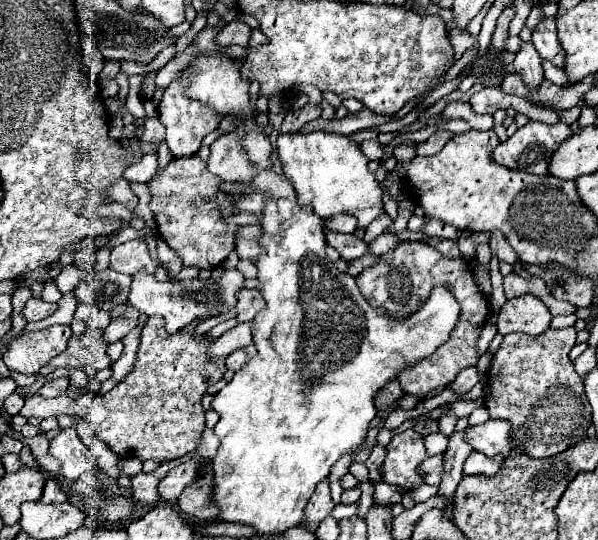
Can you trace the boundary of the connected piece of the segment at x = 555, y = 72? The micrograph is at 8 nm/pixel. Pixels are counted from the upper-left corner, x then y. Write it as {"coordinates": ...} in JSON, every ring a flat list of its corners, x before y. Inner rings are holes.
{"coordinates":[[543,60,543,70,545,70,545,78,555,80,555,84,557,84,557,86,561,86,561,84,567,80,567,78,565,78,565,72,563,72,561,68,553,66,553,62,551,62,551,60]]}

